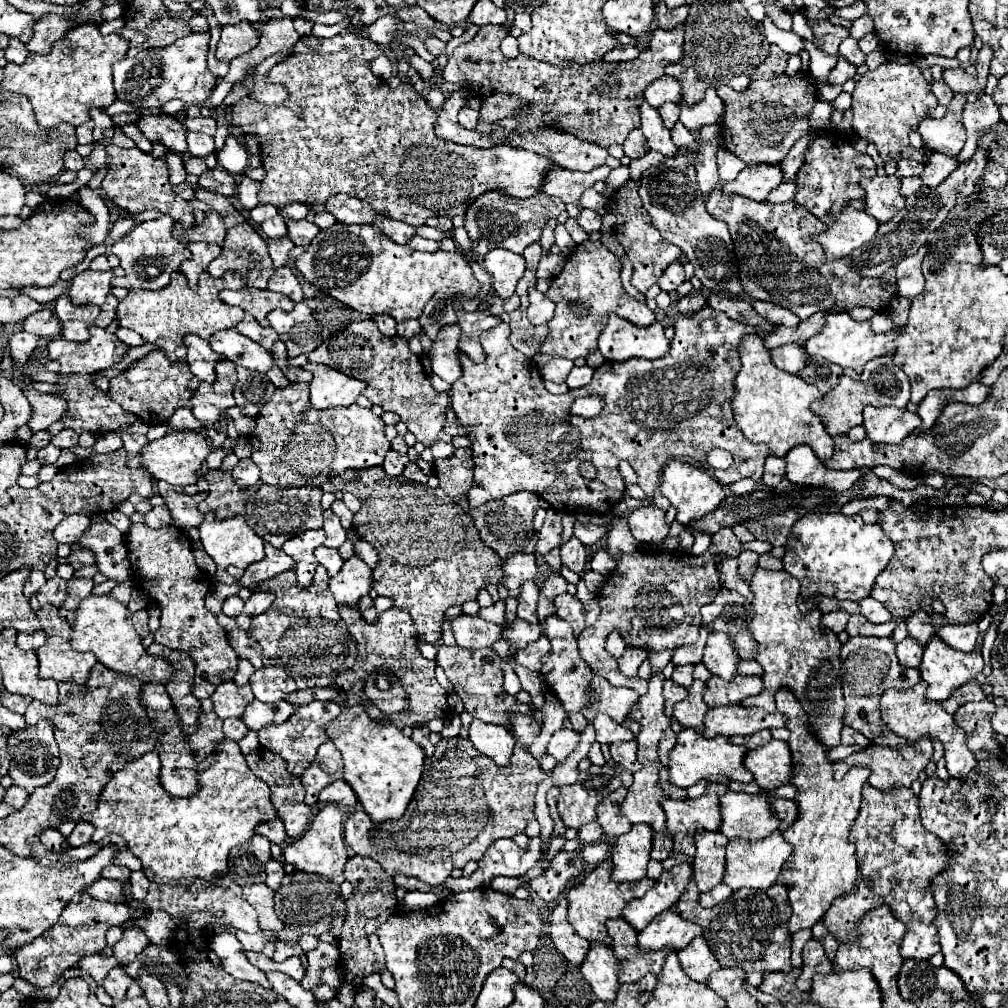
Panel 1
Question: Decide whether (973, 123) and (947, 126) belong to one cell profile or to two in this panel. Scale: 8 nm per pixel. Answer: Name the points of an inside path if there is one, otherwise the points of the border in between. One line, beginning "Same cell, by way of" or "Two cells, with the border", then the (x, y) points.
Two cells, with the border (958, 156), (965, 145), (965, 129), (962, 121), (962, 115), (964, 105), (967, 103)

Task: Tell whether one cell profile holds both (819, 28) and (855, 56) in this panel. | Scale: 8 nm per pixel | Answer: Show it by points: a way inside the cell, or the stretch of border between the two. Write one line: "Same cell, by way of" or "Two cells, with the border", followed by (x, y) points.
Two cells, with the border (838, 55), (840, 43), (844, 39), (846, 39), (846, 37), (850, 36)

